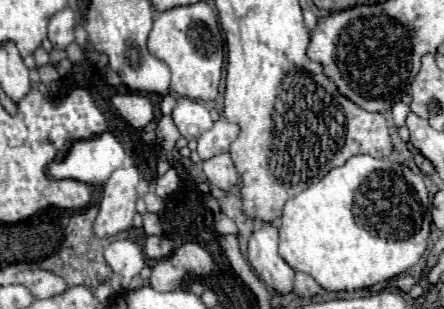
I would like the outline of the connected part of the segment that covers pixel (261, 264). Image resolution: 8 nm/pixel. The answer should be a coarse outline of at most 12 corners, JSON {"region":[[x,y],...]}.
{"region":[[259,222],[249,264],[277,292],[293,290],[295,270],[277,252],[277,226]]}

